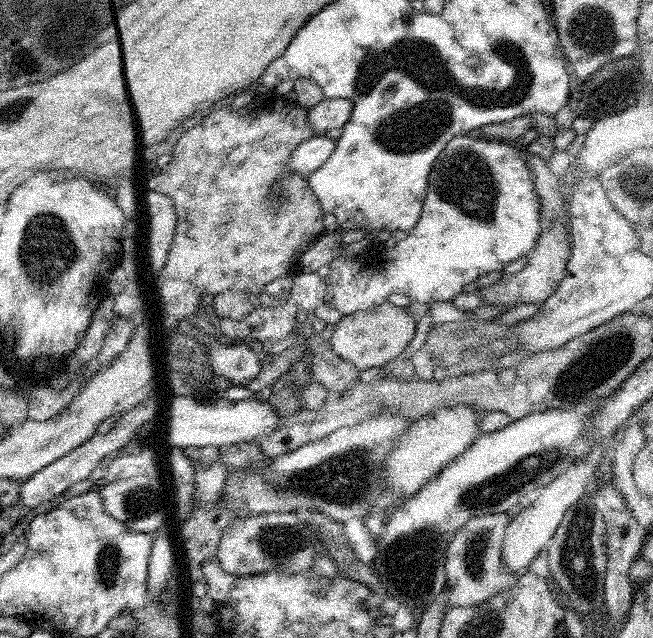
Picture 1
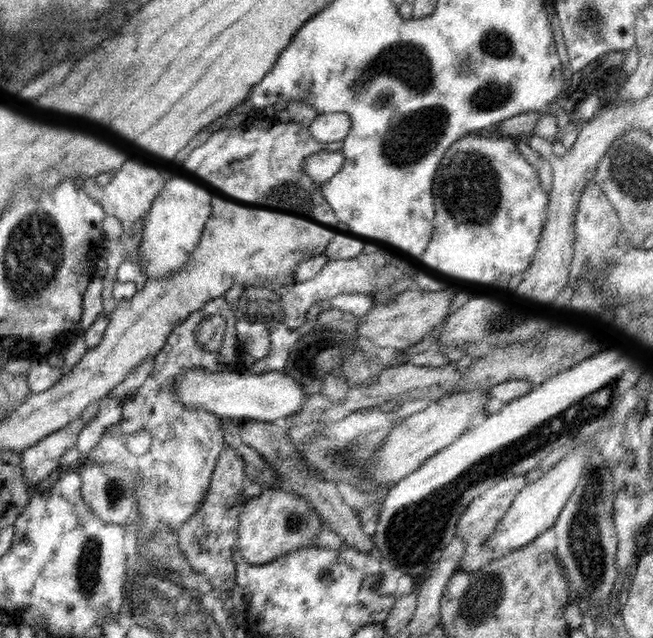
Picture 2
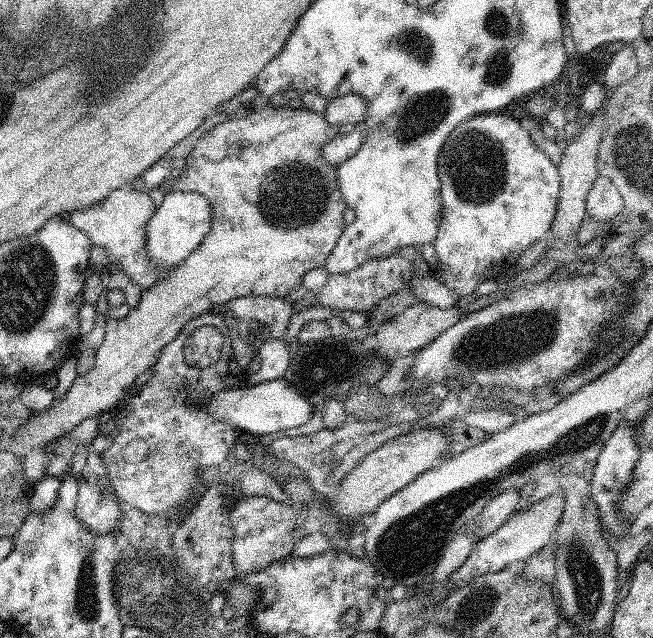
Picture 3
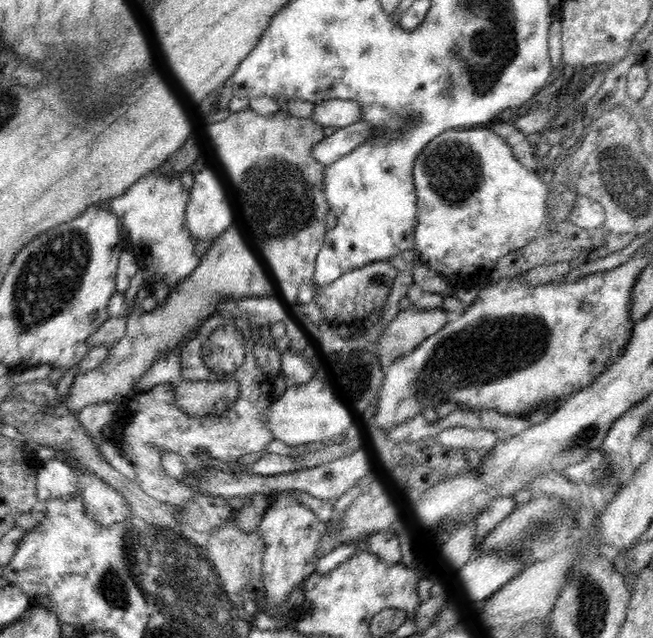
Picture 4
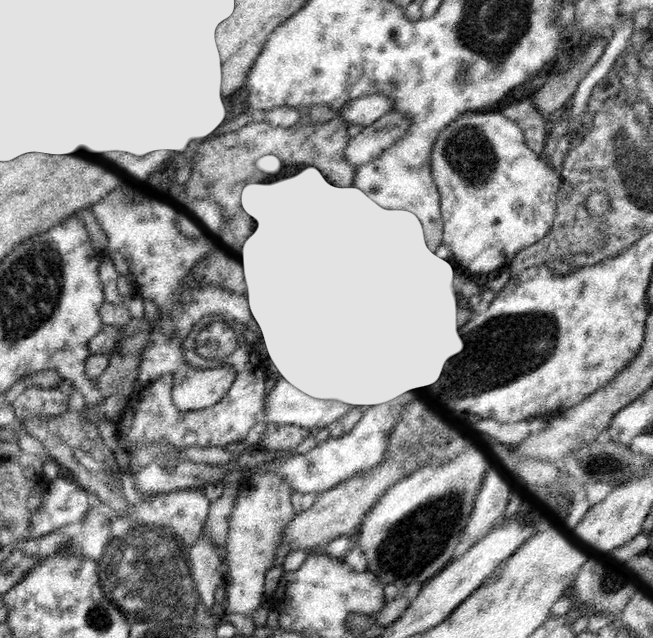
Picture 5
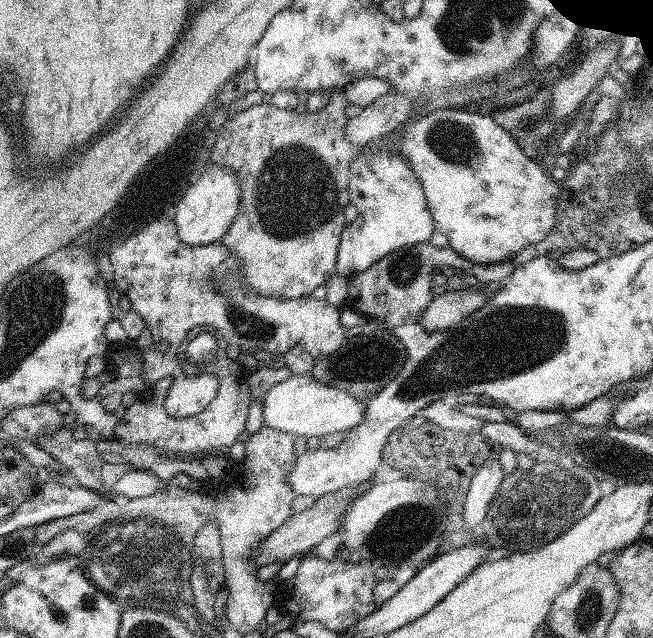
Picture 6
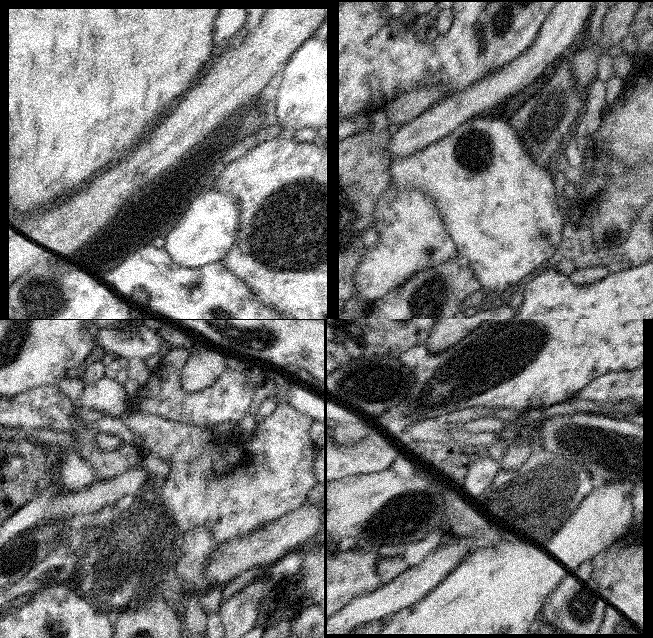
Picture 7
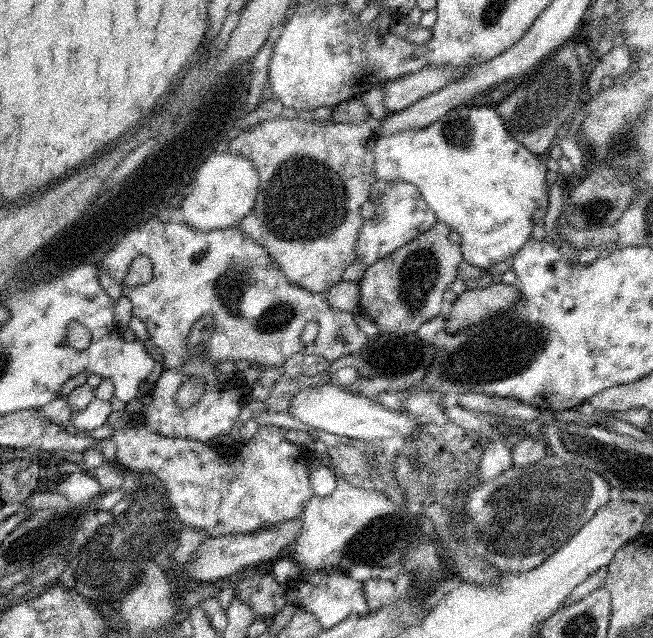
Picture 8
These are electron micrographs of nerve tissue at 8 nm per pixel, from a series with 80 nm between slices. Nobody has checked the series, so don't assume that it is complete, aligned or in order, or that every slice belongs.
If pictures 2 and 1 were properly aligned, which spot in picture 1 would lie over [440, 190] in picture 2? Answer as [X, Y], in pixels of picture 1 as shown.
[437, 176]

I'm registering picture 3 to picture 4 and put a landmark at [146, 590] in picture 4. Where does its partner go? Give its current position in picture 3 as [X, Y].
[118, 603]

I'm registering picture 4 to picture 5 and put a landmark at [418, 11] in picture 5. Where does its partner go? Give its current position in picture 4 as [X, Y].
[403, 27]

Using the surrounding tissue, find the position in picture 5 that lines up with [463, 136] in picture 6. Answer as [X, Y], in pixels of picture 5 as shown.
[475, 138]

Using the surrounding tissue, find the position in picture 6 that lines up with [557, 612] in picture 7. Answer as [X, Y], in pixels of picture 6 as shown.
[558, 627]

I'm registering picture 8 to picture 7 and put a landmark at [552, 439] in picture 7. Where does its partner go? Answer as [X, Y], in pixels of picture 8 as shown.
[563, 447]

